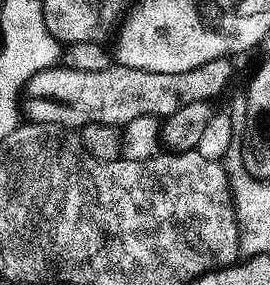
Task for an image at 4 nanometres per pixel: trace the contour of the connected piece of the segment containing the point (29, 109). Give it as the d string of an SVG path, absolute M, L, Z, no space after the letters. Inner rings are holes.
M221 57L212 63L200 63L200 67L192 71L176 71L175 73L130 69L127 65L120 64L100 71L80 71L65 67L42 69L36 75L32 75L32 79L28 79L26 85L22 86L20 113L27 122L52 123L75 131L81 130L82 126L88 123L108 123L124 127L132 119L141 117L165 119L176 111L188 107L188 103L213 102L214 97L220 96L229 85L230 76L234 73L234 63L229 57Z

